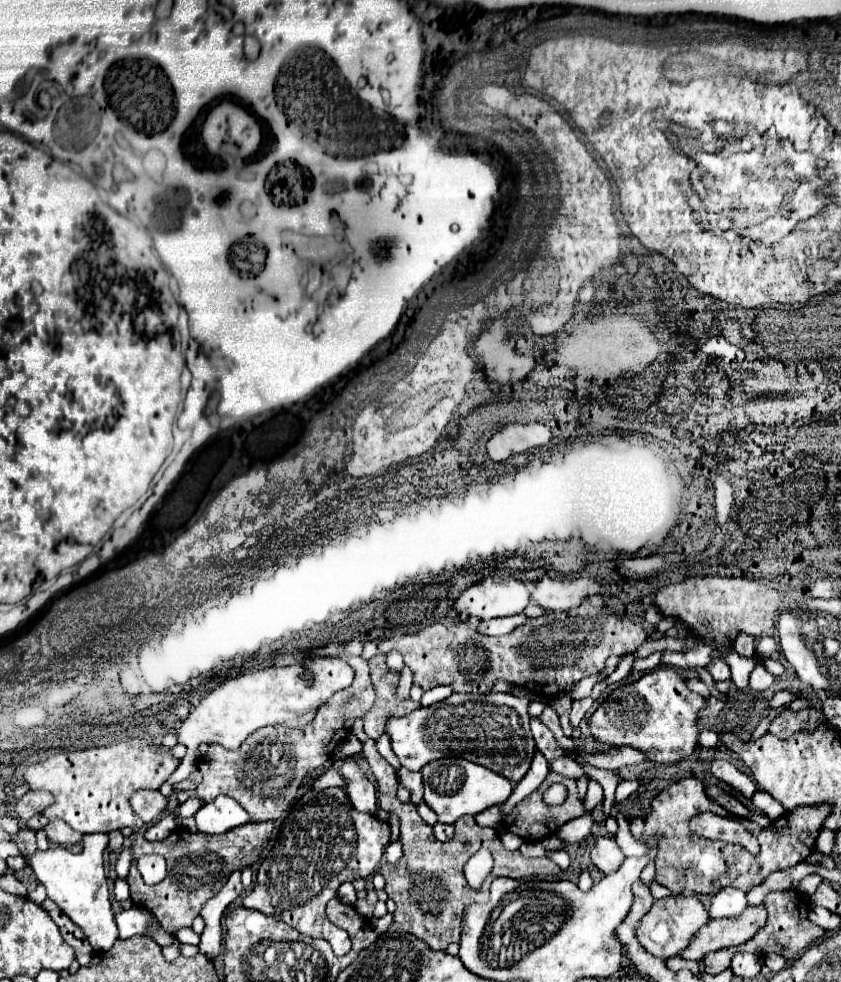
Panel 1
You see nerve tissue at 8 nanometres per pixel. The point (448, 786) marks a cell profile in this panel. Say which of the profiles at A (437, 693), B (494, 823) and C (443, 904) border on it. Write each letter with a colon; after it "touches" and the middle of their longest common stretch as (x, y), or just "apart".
A: apart
B: touches (487, 808)
C: touches (462, 816)

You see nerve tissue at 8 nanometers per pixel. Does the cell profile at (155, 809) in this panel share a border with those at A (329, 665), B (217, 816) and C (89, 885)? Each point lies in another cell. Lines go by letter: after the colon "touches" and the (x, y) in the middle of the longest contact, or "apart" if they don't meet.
A: touches (163, 794)
B: apart
C: apart

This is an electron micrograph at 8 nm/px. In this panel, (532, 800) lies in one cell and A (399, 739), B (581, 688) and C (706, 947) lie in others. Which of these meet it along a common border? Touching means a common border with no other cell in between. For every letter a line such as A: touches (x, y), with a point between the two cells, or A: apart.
A: apart
B: apart
C: apart

